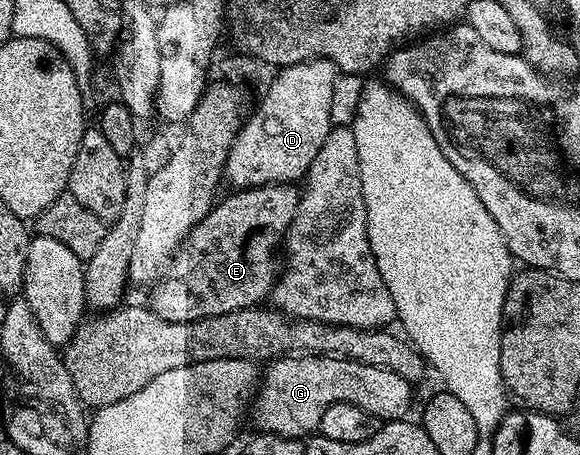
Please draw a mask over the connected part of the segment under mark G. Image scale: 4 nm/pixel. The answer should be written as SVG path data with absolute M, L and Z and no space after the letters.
M298 354L281 356L270 361L259 378L252 399L252 409L257 409L257 427L261 432L278 434L284 438L300 438L317 430L323 412L331 404L355 404L363 412L382 420L401 420L406 417L413 402L414 387L403 376L359 364L350 358L334 358L332 354Z

